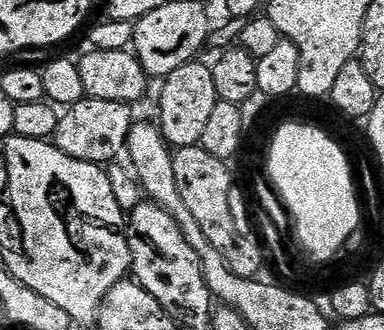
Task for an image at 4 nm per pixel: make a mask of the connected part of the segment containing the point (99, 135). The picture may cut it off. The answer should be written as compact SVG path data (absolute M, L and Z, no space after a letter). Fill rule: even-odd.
M86 97L77 101L75 105L69 106L59 116L52 143L72 159L101 166L117 162L120 158L118 156L122 157L127 148L129 131L136 122L136 116L132 110L130 105L116 103L112 99Z

